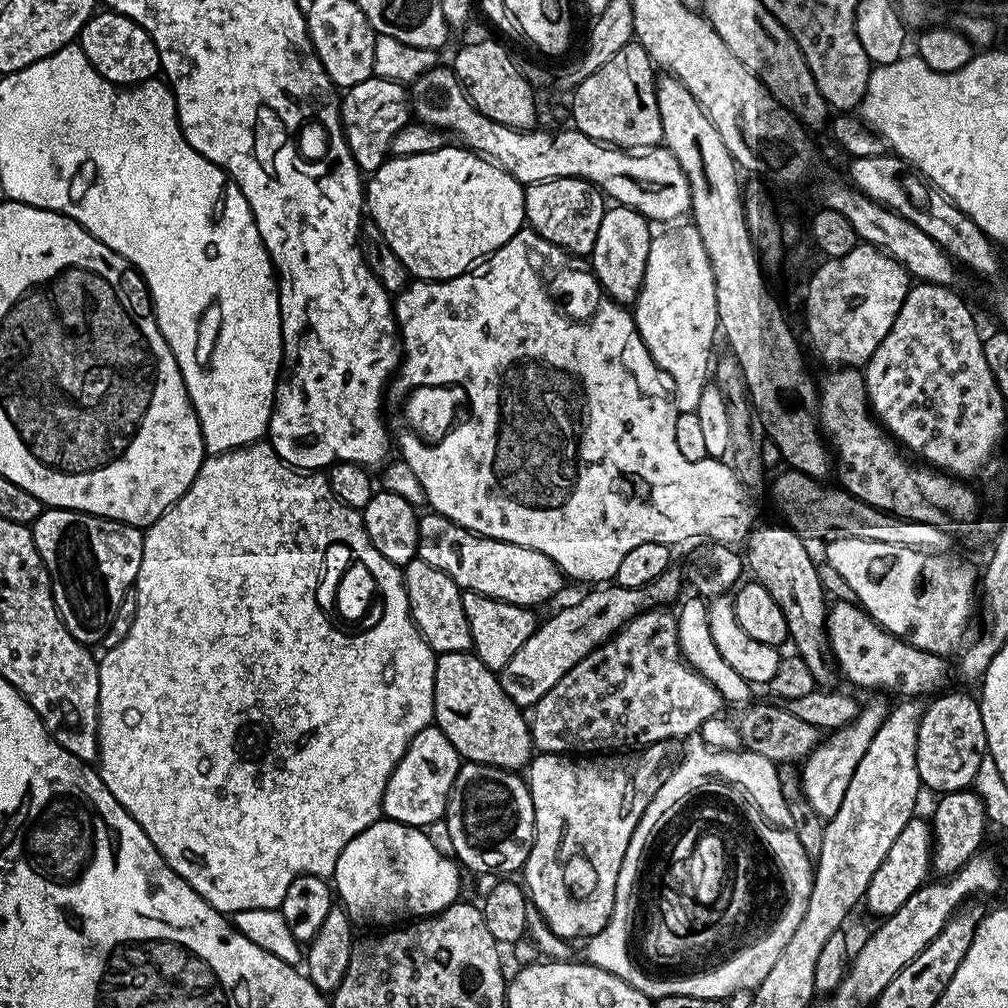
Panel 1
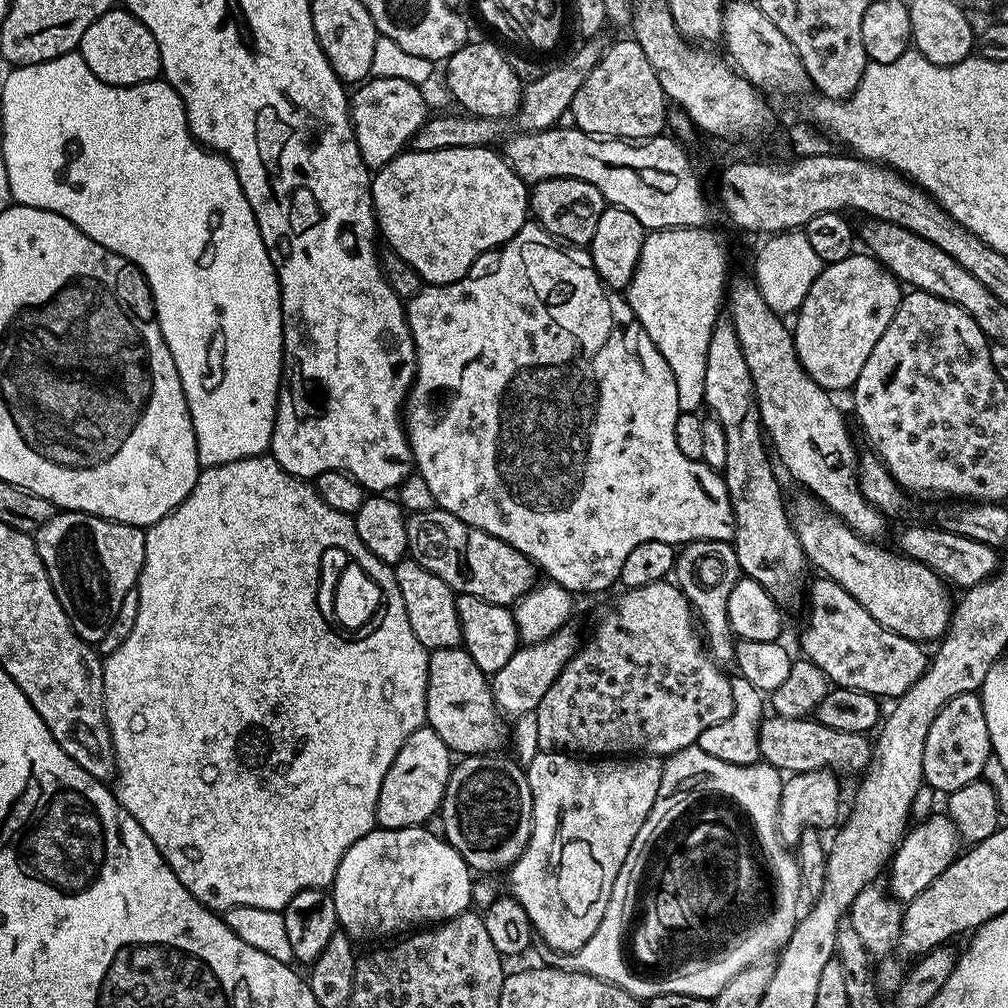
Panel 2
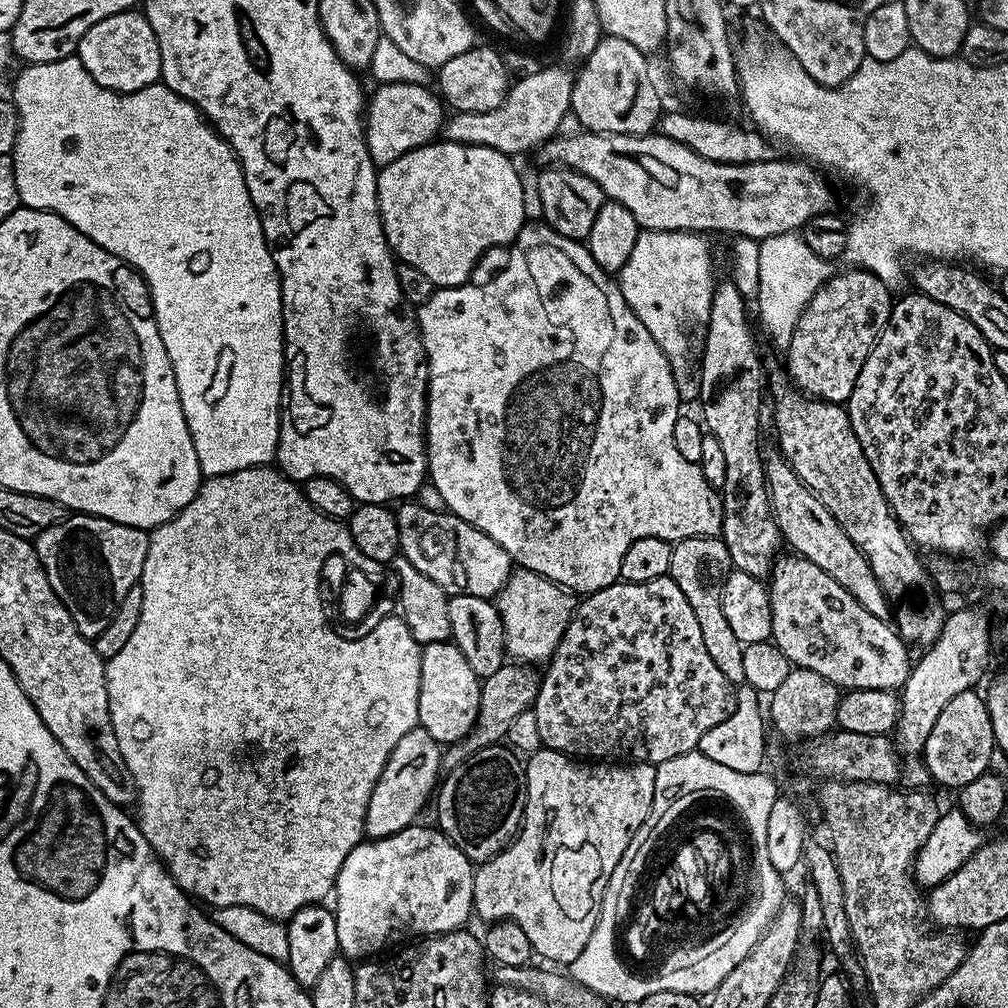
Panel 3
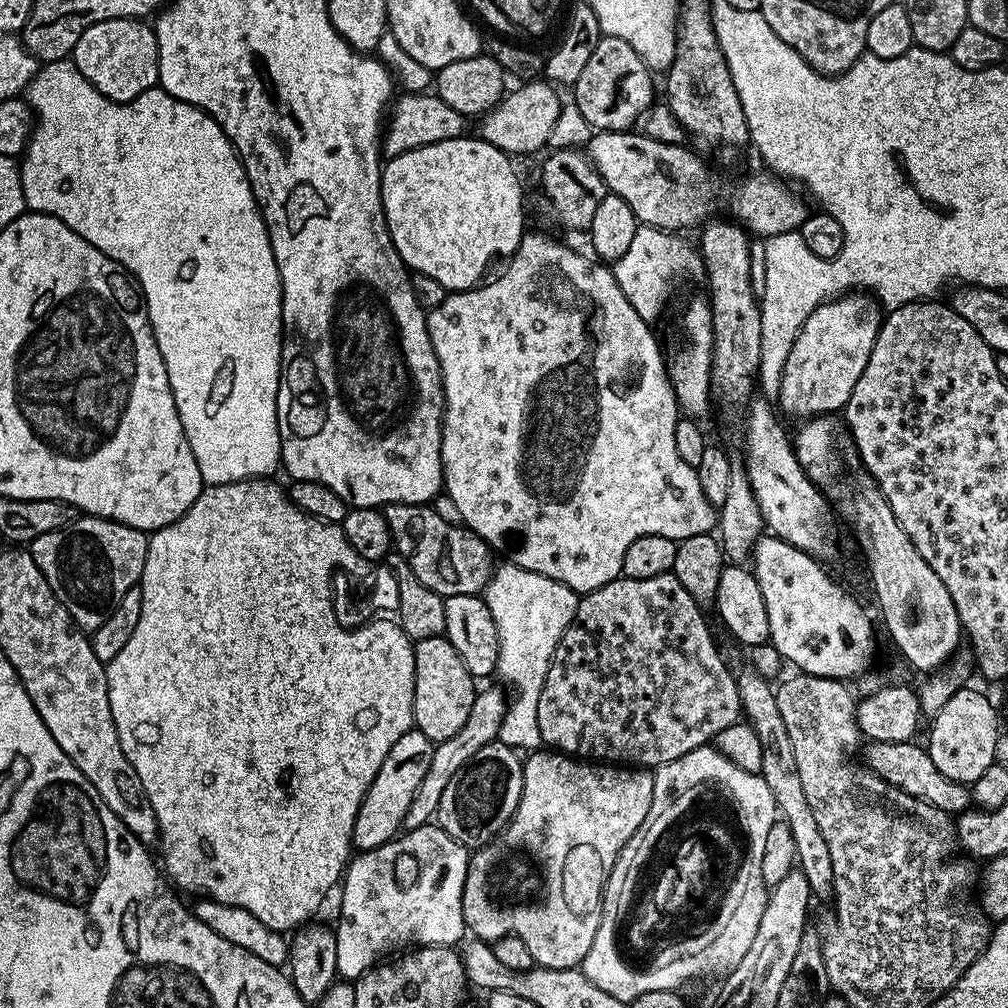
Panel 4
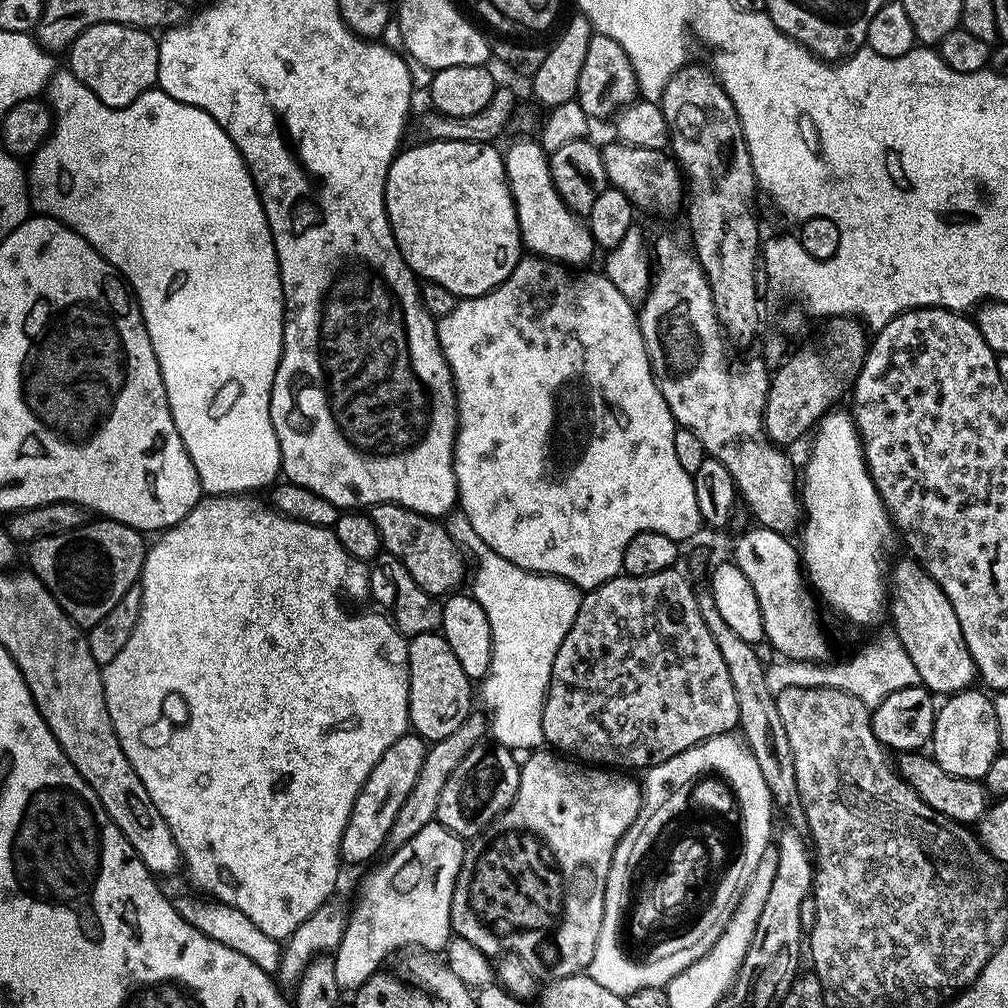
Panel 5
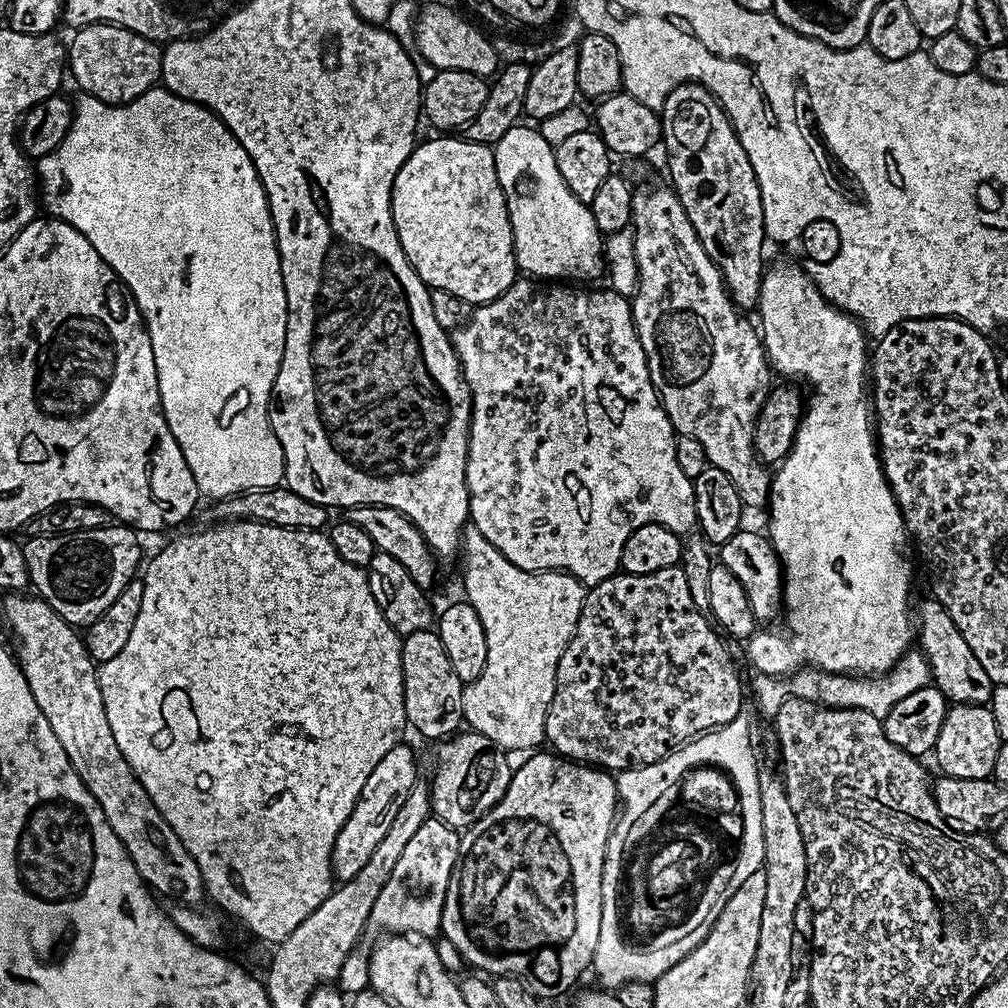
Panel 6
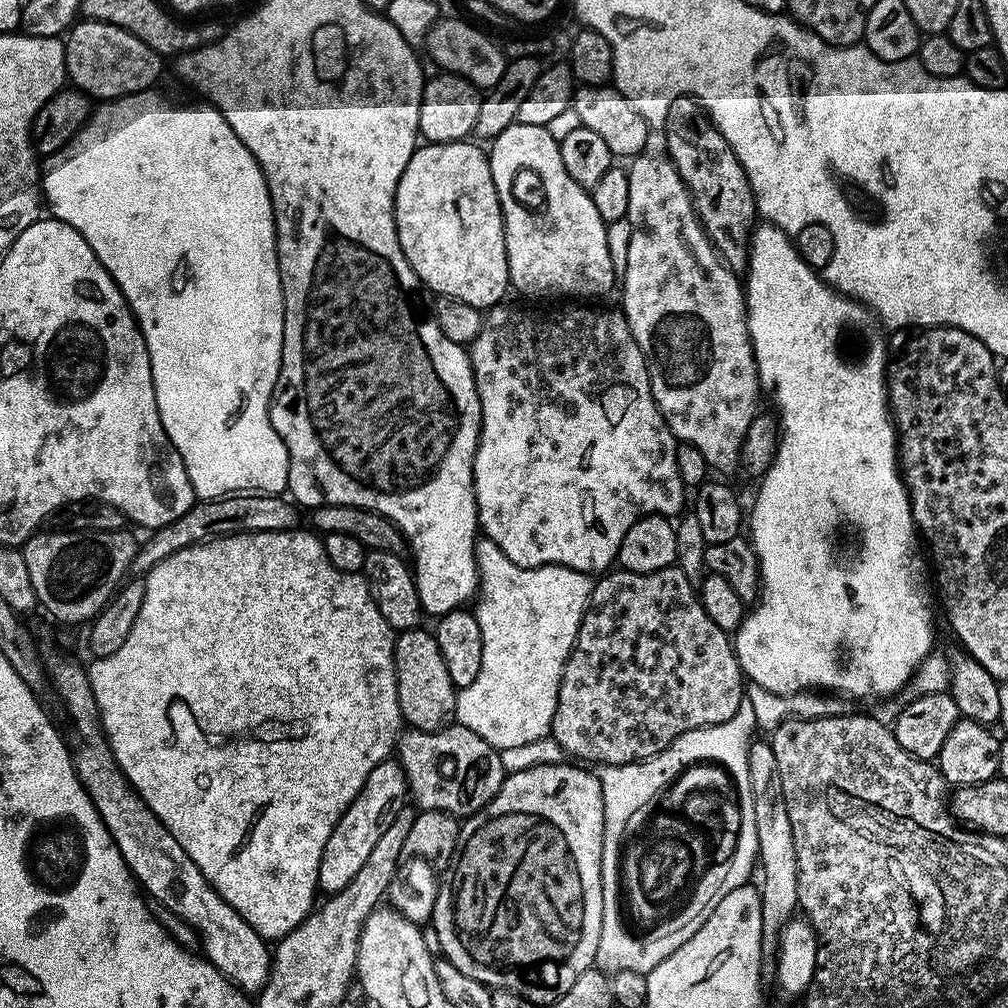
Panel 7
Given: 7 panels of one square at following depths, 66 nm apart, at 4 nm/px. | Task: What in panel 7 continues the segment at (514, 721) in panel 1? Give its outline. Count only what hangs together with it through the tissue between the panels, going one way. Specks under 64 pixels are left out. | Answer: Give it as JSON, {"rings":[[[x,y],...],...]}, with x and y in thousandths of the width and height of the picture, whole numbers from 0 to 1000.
{"rings":[[[416,622],[393,631],[391,661],[395,700],[402,719],[419,726],[432,726],[449,713],[454,702],[454,685],[448,680],[446,665],[442,665],[442,656],[438,654],[438,645],[435,645],[432,630],[421,626]]]}

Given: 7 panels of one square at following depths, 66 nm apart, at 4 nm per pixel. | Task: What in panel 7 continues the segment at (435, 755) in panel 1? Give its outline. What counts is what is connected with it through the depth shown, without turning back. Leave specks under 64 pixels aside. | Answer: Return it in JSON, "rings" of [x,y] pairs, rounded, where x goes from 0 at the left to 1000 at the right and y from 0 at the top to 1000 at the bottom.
{"rings":[[[383,753],[375,760],[371,760],[371,764],[367,764],[367,772],[363,772],[357,787],[349,793],[349,797],[331,819],[327,832],[323,835],[323,843],[319,843],[315,859],[318,886],[328,887],[339,883],[339,879],[345,878],[347,871],[351,871],[351,867],[359,863],[363,850],[371,843],[375,831],[383,827],[383,819],[387,819],[387,815],[391,815],[397,803],[402,801],[405,789],[405,774],[392,753]]]}

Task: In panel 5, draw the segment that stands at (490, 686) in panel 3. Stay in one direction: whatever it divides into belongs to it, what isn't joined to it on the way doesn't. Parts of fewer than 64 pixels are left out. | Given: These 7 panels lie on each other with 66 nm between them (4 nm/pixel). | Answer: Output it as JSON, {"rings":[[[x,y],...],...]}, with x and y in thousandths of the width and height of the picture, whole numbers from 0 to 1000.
{"rings":[[[466,708],[458,716],[458,720],[454,720],[454,724],[450,724],[450,728],[425,738],[425,747],[419,756],[419,764],[415,764],[415,772],[411,776],[411,781],[407,784],[407,788],[403,788],[403,796],[399,796],[399,801],[395,803],[395,808],[391,811],[391,819],[387,819],[384,835],[386,842],[398,841],[400,837],[407,835],[407,831],[411,831],[411,827],[415,827],[415,823],[419,823],[419,819],[433,813],[435,792],[438,792],[438,784],[441,782],[446,768],[450,768],[450,764],[454,762],[454,756],[471,738],[477,737],[481,730],[481,711],[476,708]]]}

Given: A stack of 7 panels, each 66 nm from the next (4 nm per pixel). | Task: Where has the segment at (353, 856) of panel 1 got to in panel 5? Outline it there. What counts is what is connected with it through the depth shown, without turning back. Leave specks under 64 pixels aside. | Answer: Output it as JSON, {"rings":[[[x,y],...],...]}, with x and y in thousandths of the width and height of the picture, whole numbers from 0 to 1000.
{"rings":[[[436,815],[419,819],[407,835],[388,846],[389,850],[378,861],[373,861],[357,877],[357,886],[353,889],[353,898],[348,898],[345,906],[345,918],[339,929],[339,935],[329,948],[331,967],[338,985],[351,986],[368,968],[378,963],[381,951],[396,940],[401,942],[424,942],[430,946],[440,942],[450,929],[446,899],[454,863],[458,859],[461,834],[450,828],[445,821]]]}

